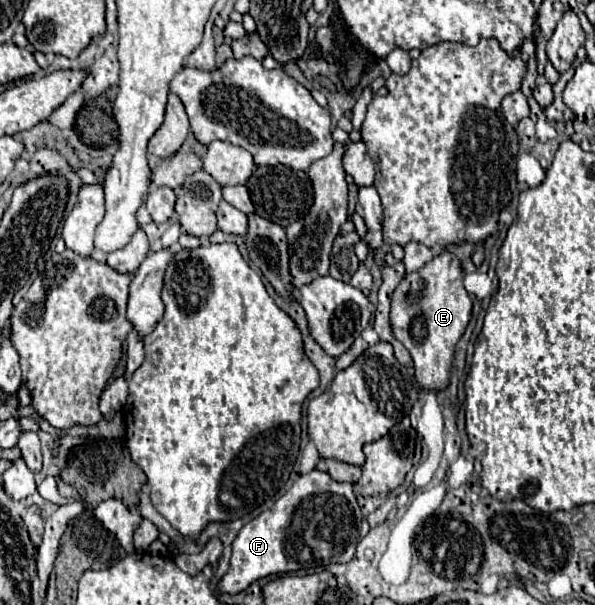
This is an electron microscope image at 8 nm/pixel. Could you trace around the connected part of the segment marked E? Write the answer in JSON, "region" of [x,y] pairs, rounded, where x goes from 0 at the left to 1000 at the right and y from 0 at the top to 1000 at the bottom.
{"region":[[[743,415],[706,448],[686,451],[659,484],[655,537],[659,554],[689,580],[699,613],[699,630],[713,646],[750,643],[763,597],[763,574],[776,557],[793,514],[793,494],[776,471],[773,431]]]}

